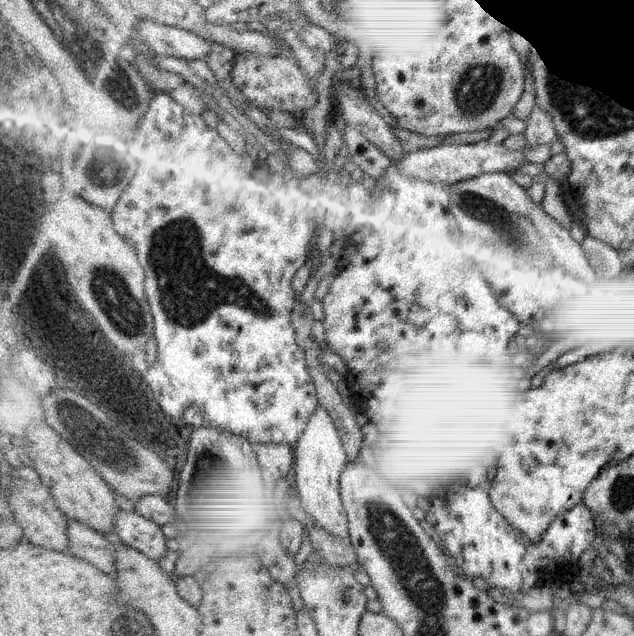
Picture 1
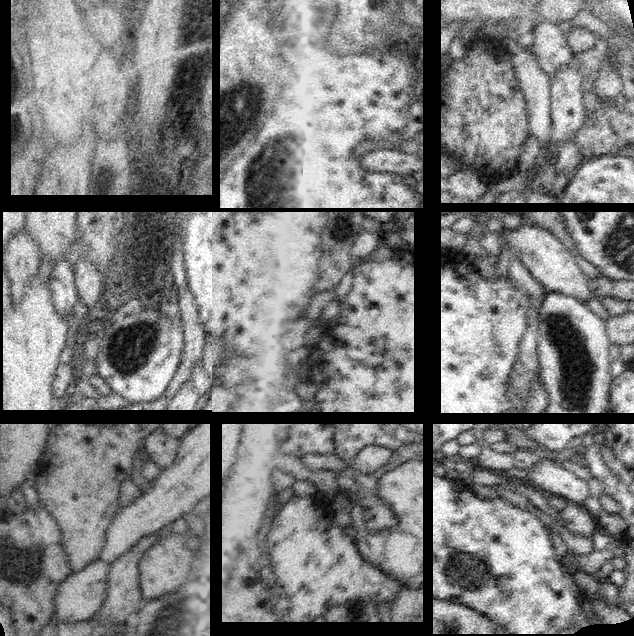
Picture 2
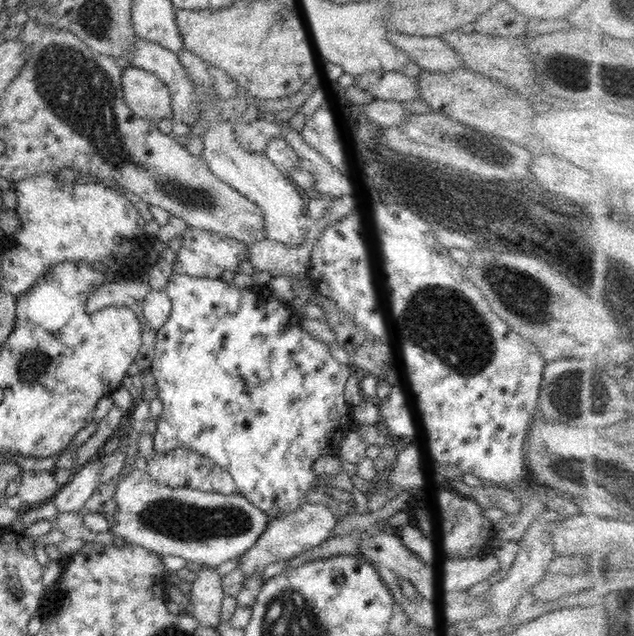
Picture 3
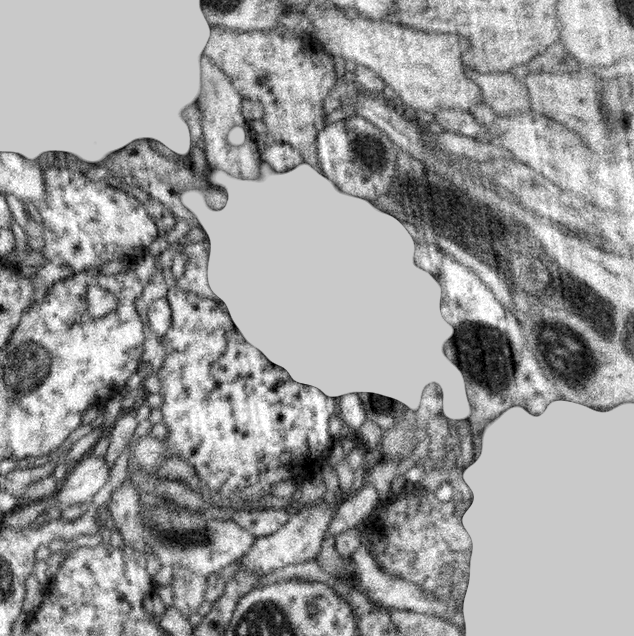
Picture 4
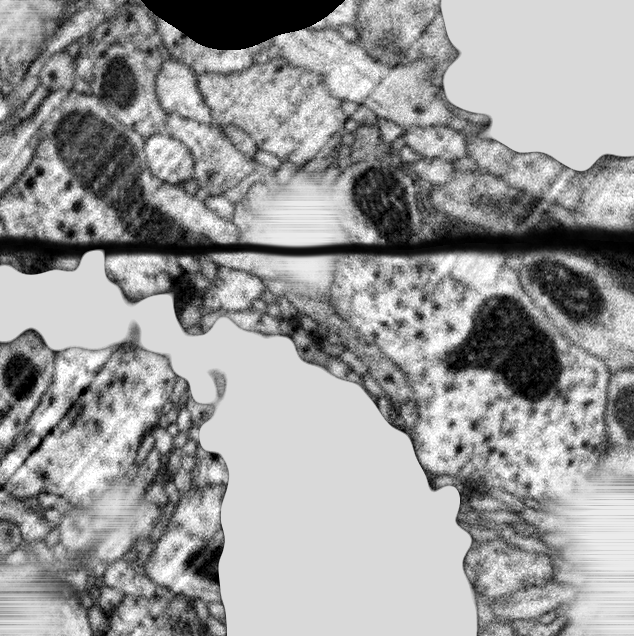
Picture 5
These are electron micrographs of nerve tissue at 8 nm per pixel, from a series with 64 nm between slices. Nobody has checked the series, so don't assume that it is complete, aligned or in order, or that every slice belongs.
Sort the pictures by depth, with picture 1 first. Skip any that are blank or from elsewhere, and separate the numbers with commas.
1, 5, 3, 2, 4

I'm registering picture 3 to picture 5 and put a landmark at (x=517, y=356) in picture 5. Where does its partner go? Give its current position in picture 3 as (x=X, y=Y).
(x=449, y=339)

